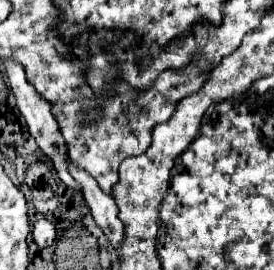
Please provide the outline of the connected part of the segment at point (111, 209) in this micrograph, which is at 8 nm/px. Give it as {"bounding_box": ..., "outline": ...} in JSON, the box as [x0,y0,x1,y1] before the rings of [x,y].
{"bounding_box":[69,162,123,248],"outline":[[[69,162],[69,174],[81,184],[83,188],[83,196],[87,206],[91,208],[91,214],[95,218],[95,222],[101,226],[101,230],[107,234],[109,242],[117,248],[119,242],[123,240],[123,224],[117,218],[117,204],[113,200],[113,196],[105,194],[99,184],[95,182],[93,176],[89,176],[87,172],[83,172],[79,166],[75,166],[73,162]]]}

